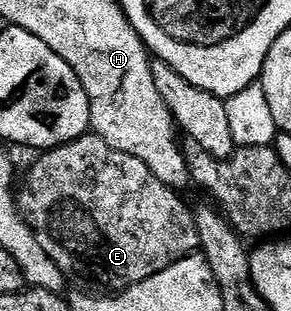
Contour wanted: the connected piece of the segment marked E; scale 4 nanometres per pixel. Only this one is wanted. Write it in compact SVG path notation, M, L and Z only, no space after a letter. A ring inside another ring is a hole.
M93 132L39 153L37 157L34 167L26 174L22 191L19 194L17 191L16 206L22 219L32 228L40 248L48 252L67 279L74 281L75 278L86 285L83 287L98 292L121 292L156 276L173 262L179 262L199 249L191 207L186 207L178 199L181 197L164 185L144 160L113 150Z

